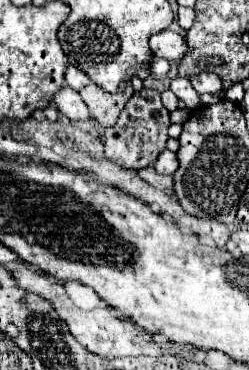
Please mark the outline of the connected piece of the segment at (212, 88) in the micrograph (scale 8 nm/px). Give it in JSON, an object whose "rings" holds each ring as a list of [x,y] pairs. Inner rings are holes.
{"rings":[[[200,73],[196,77],[190,79],[194,89],[202,95],[202,93],[210,93],[210,95],[216,95],[222,91],[222,81],[220,77],[216,77],[214,73]]]}

